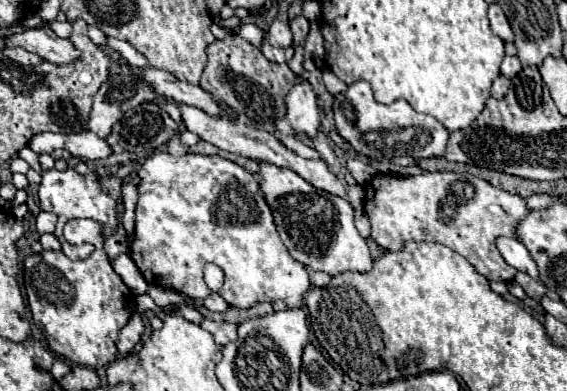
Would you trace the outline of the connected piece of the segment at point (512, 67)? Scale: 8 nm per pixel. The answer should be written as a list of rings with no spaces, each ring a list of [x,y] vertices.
[[[505,57],[503,59],[503,63],[501,63],[501,73],[505,75],[505,77],[515,77],[517,73],[521,71],[521,63],[519,63],[519,59],[517,57]]]

